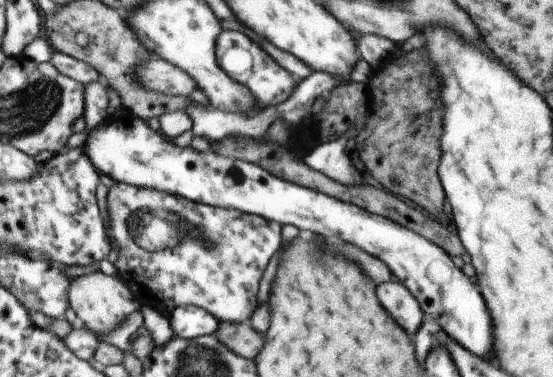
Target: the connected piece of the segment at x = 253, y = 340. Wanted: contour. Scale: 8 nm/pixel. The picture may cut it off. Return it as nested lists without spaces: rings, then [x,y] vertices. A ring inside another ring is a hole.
[[[220,321],[215,335],[226,348],[248,360],[254,361],[256,356],[260,354],[260,350],[264,348],[262,334],[256,332],[248,324],[232,324]]]

